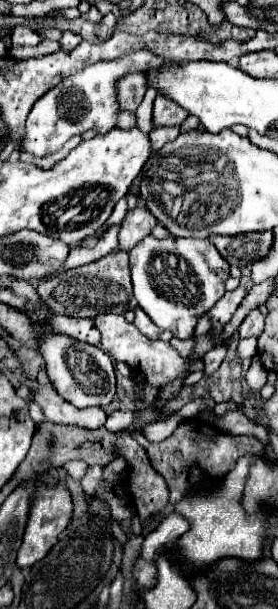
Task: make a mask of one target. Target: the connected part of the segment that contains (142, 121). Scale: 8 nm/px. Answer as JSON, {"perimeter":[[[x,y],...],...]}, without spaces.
{"perimeter":[[[149,87],[145,97],[143,97],[143,103],[139,105],[139,109],[135,111],[137,115],[137,127],[143,131],[143,133],[149,133],[153,129],[153,119],[151,119],[151,111],[153,111],[153,101],[157,97],[157,89],[155,87]]]}

